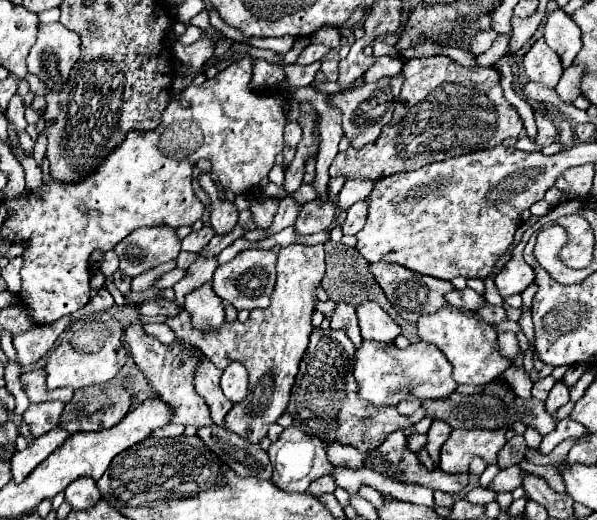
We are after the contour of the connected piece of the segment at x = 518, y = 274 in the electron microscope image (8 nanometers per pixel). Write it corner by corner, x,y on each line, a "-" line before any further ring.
544,216
523,234
520,244
512,250
508,264
502,268
500,274
496,274
494,282
502,298
512,296
512,294
522,294
524,288
528,288
534,282
534,270
524,262
523,250
532,234
543,224

